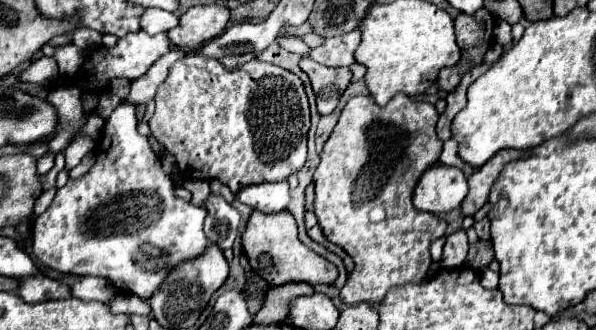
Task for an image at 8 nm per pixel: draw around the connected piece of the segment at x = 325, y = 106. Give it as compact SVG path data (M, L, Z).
M303 57L299 65L311 79L313 91L317 95L317 111L319 111L319 115L329 115L337 107L341 93L351 83L349 67L331 69L331 67L319 65L311 57Z

